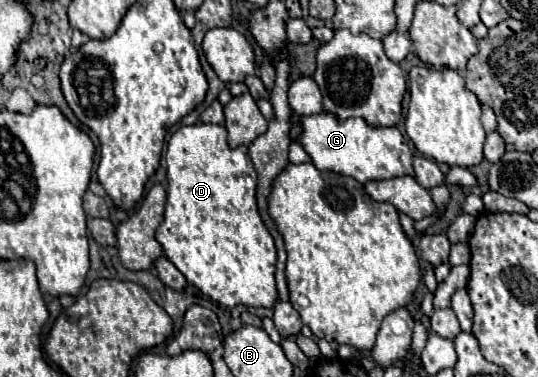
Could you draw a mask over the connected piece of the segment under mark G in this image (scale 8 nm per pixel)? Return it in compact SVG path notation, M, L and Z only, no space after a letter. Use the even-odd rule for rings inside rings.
M332 112L298 116L298 120L302 128L298 132L296 144L300 144L306 150L306 154L312 158L312 164L320 170L332 170L338 174L352 176L362 184L368 180L384 180L404 174L414 176L412 152L398 128L394 126L376 128L360 118L340 120L338 116L332 116Z

